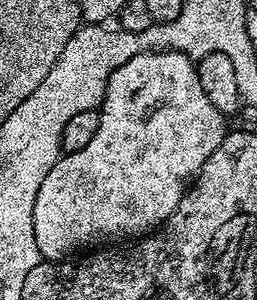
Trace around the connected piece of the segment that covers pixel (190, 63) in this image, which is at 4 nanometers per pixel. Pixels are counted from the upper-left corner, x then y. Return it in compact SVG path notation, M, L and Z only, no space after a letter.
M142 52L129 58L125 66L117 66L97 111L101 126L97 126L97 135L89 146L60 155L45 182L41 182L41 190L37 190L37 202L33 202L33 234L44 261L74 257L78 248L90 249L114 236L119 240L126 236L142 238L156 231L177 210L191 181L229 131L225 126L226 116L205 94L196 63L181 52Z

